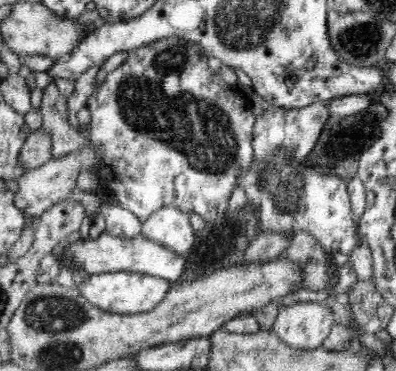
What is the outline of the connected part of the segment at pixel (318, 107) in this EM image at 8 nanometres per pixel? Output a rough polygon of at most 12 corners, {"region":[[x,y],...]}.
{"region":[[328,104],[255,115],[239,175],[264,229],[367,243],[347,182],[303,166]]}

